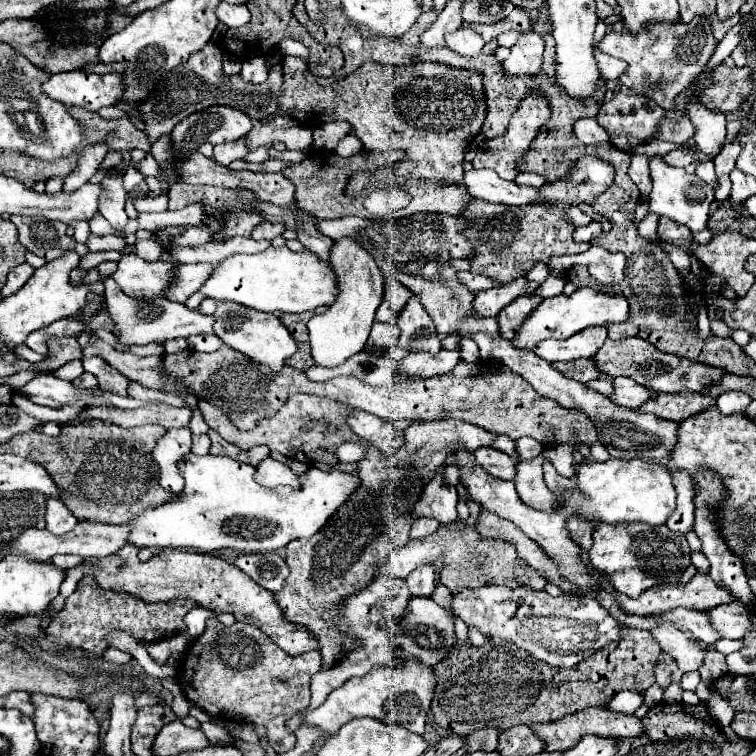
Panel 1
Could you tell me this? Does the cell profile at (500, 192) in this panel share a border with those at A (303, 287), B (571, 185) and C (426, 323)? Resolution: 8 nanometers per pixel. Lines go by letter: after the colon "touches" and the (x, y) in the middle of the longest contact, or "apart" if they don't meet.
A: apart
B: touches (507, 204)
C: apart

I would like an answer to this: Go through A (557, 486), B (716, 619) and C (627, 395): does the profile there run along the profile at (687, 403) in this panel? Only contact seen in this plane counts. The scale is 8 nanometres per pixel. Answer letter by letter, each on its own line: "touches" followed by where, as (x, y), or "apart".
A: apart
B: apart
C: touches (644, 401)

